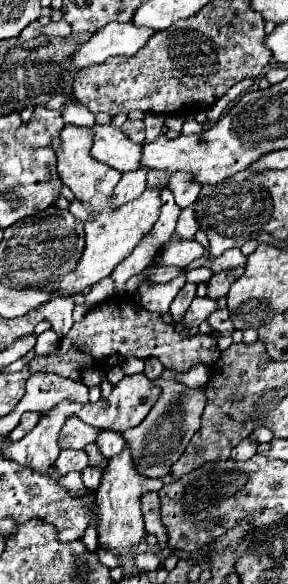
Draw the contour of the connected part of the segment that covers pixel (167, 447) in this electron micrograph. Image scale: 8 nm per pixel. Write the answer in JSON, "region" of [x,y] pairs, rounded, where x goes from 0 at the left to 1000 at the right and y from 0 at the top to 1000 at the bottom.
{"region":[[[538,651],[559,661],[559,678],[510,709],[510,716],[462,736],[434,740],[427,750],[455,767],[462,798],[490,815],[559,818],[580,815],[594,798],[628,784],[670,743],[698,733],[698,709],[712,699],[705,664],[649,664],[622,651]]]}

